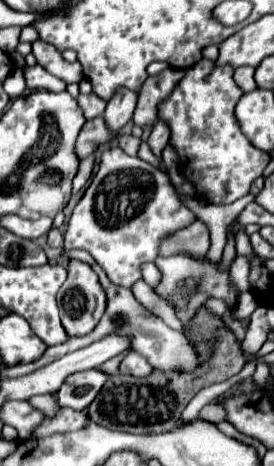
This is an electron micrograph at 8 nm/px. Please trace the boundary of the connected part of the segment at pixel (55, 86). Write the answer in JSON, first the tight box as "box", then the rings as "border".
{"box":[25,64,65,92],"border":[[[39,64],[33,68],[25,70],[25,80],[27,80],[27,88],[29,90],[51,90],[51,92],[59,92],[65,90],[65,82],[47,74]]]}

